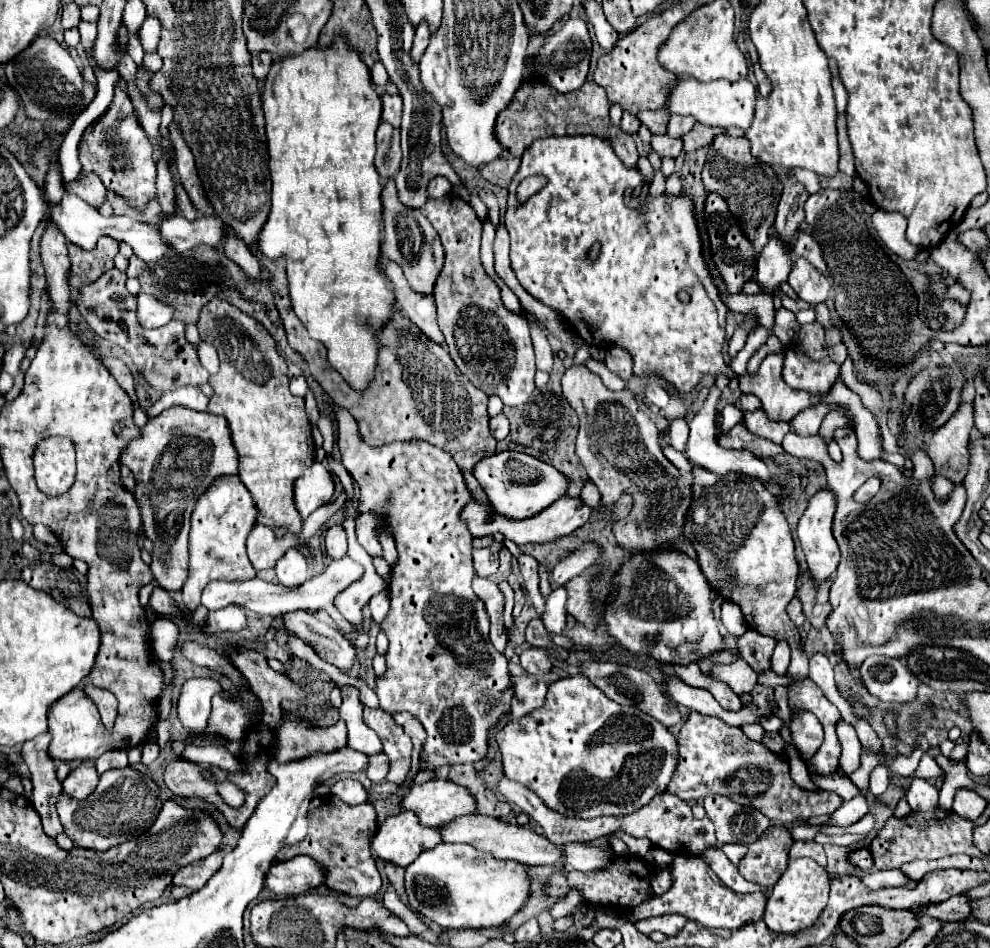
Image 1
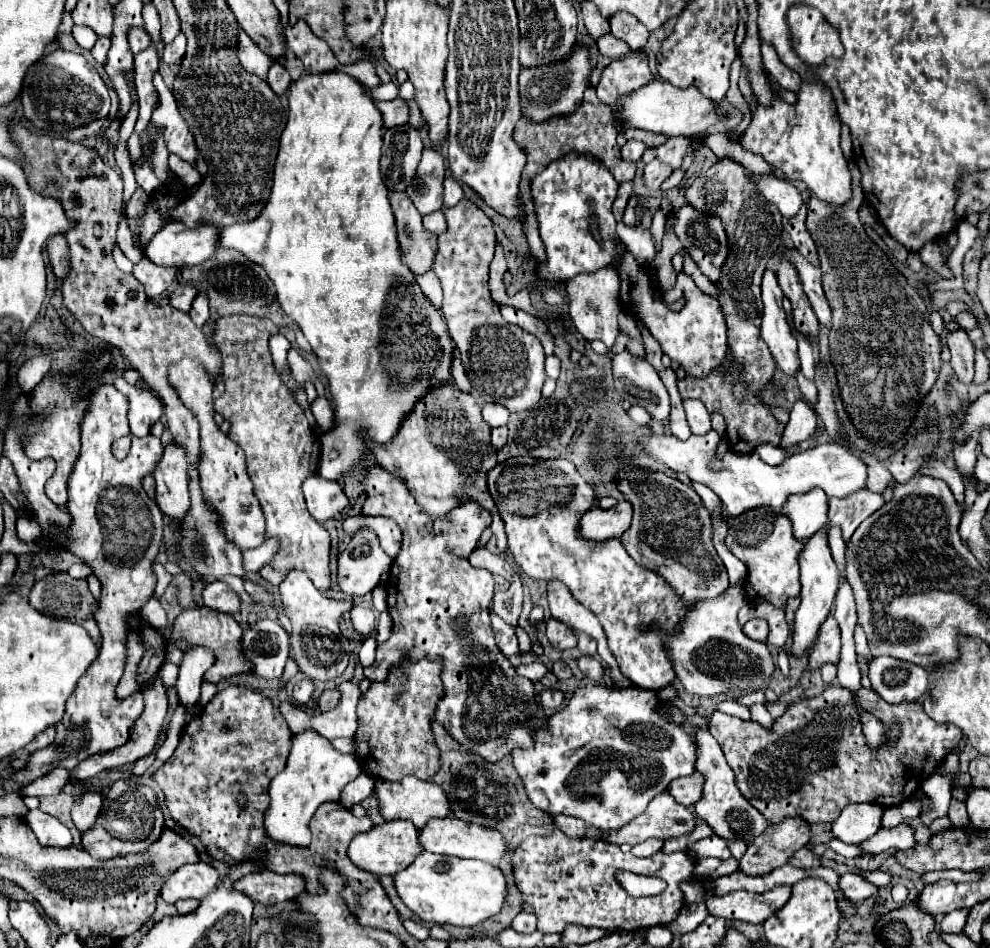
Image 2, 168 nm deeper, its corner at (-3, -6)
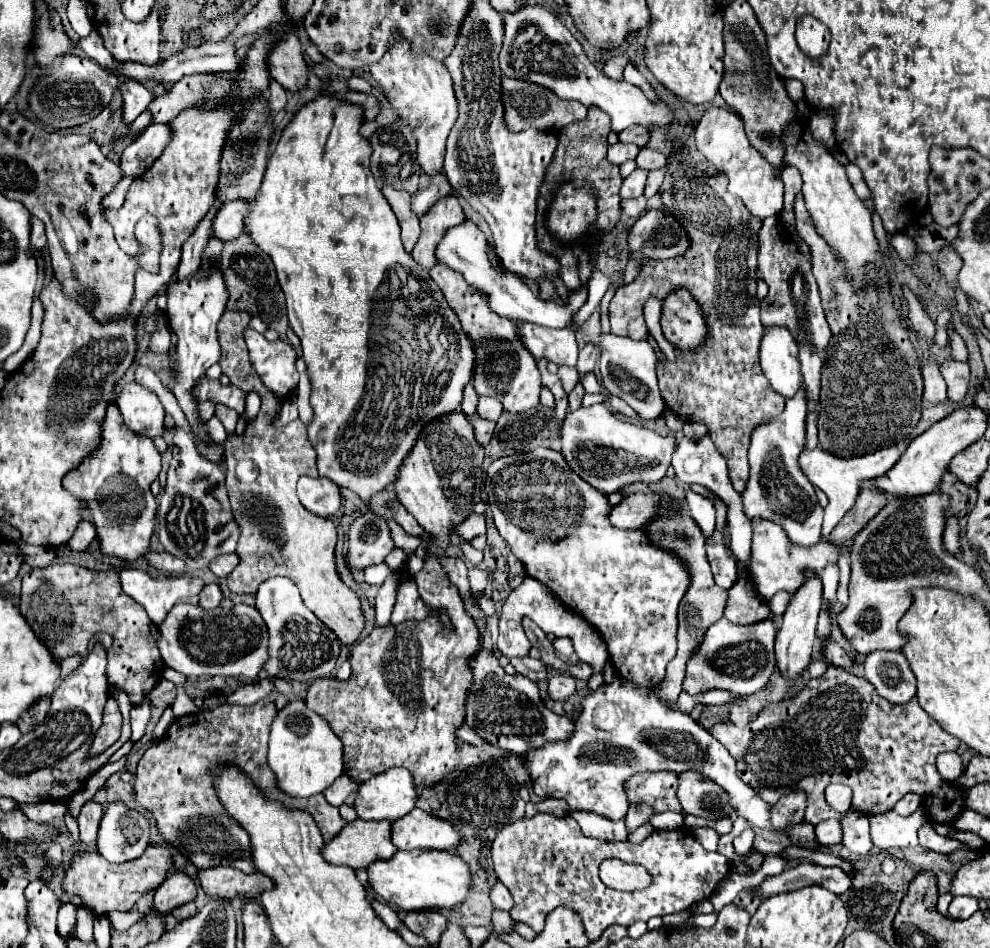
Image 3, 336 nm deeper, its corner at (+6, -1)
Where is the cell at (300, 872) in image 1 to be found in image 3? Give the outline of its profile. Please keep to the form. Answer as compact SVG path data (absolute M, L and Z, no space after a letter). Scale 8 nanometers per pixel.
M212 867L212 869L202 869L198 873L200 885L210 897L224 897L224 899L234 899L240 897L244 899L250 891L256 895L262 891L274 889L274 881L262 873L252 873L246 875L238 869L232 867Z

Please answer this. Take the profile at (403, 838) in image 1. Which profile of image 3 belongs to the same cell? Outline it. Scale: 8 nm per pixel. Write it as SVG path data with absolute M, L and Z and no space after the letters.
M356 819L348 823L330 843L322 847L322 855L328 863L334 865L346 865L352 869L368 867L372 861L388 861L396 853L396 845L392 845L392 823L390 821L364 821Z

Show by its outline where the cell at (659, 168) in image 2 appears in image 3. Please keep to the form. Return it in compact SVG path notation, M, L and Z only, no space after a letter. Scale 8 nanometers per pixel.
M634 169L622 183L622 189L620 189L620 197L626 199L626 197L640 197L644 193L644 187L646 187L646 177L648 177L648 171L644 169Z

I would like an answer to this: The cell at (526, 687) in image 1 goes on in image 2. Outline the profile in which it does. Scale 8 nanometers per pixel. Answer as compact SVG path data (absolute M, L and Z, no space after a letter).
M547 688L543 694L541 694L541 706L543 708L551 708L551 710L557 710L561 708L565 700L565 692L557 690L557 688Z

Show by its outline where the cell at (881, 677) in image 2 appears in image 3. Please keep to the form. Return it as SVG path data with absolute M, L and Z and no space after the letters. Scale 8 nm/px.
M872 651L864 659L866 679L890 703L906 703L916 695L914 673L900 651Z

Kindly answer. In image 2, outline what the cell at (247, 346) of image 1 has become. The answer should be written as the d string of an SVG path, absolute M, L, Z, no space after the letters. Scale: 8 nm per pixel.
M245 314L225 316L215 322L215 338L223 358L225 394L215 400L215 412L231 422L229 438L245 452L247 474L253 482L253 494L261 504L267 530L265 538L277 538L279 550L259 576L277 586L291 570L303 570L319 592L331 590L331 536L309 514L301 484L317 474L319 440L289 390L281 384L269 354L269 336L277 334L277 326L265 318Z

